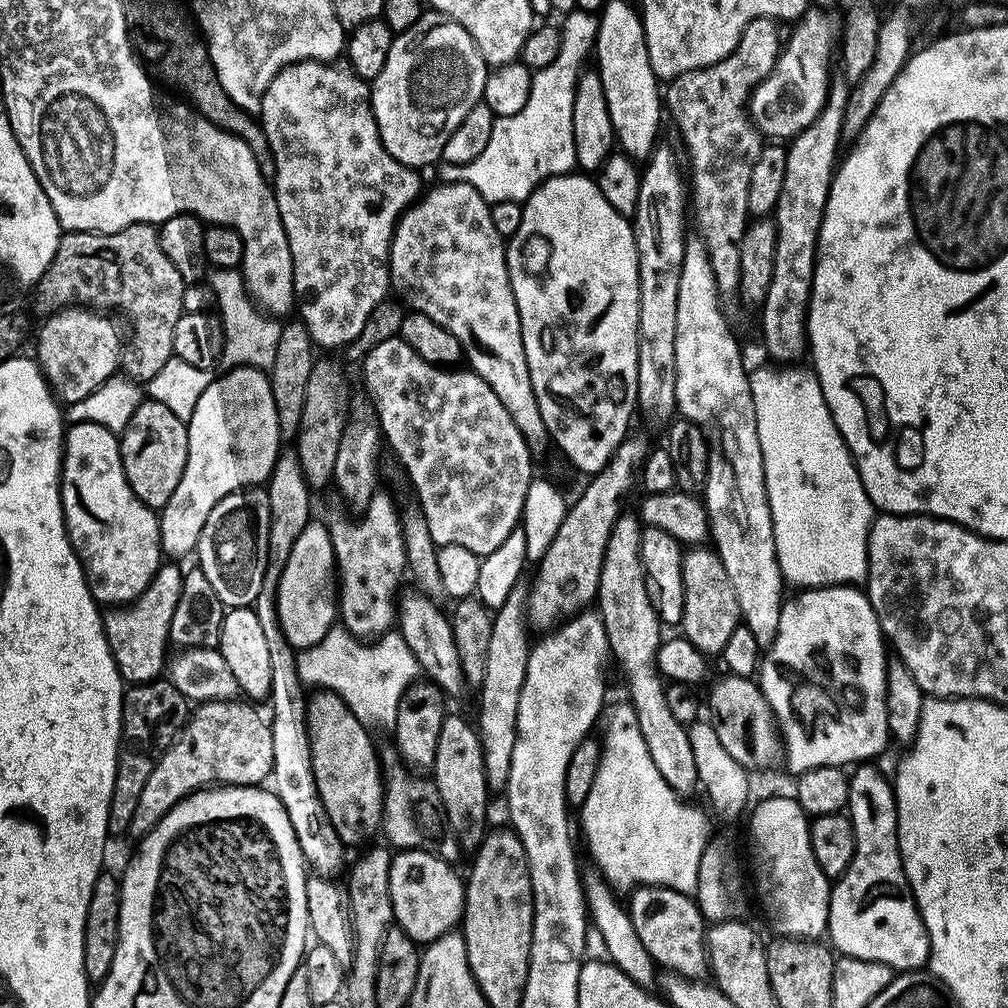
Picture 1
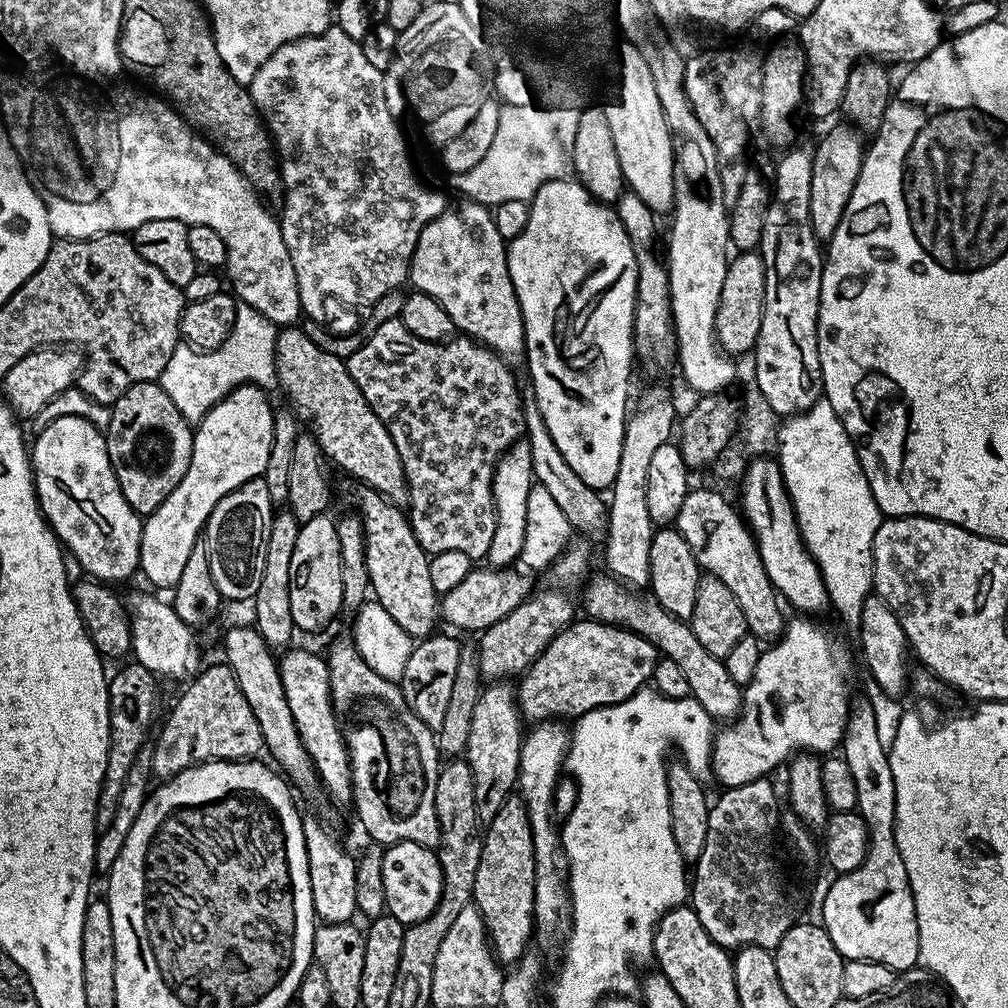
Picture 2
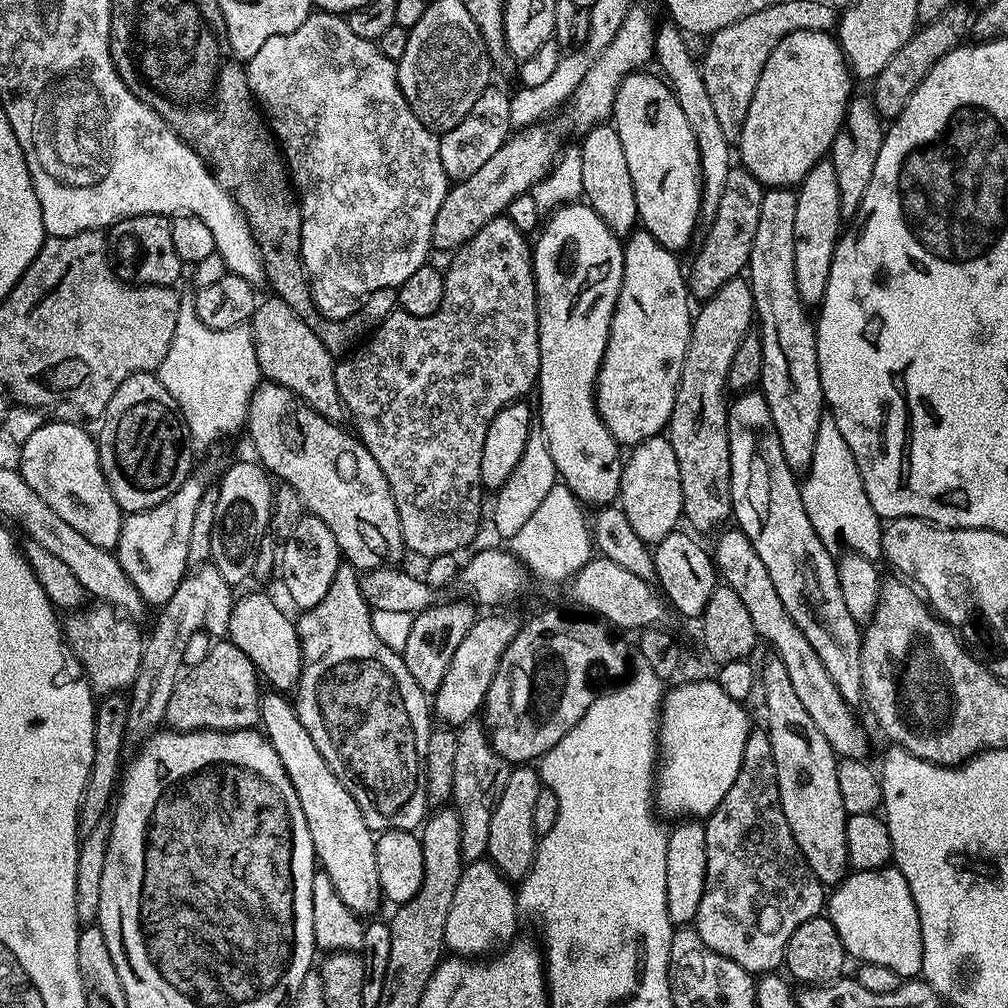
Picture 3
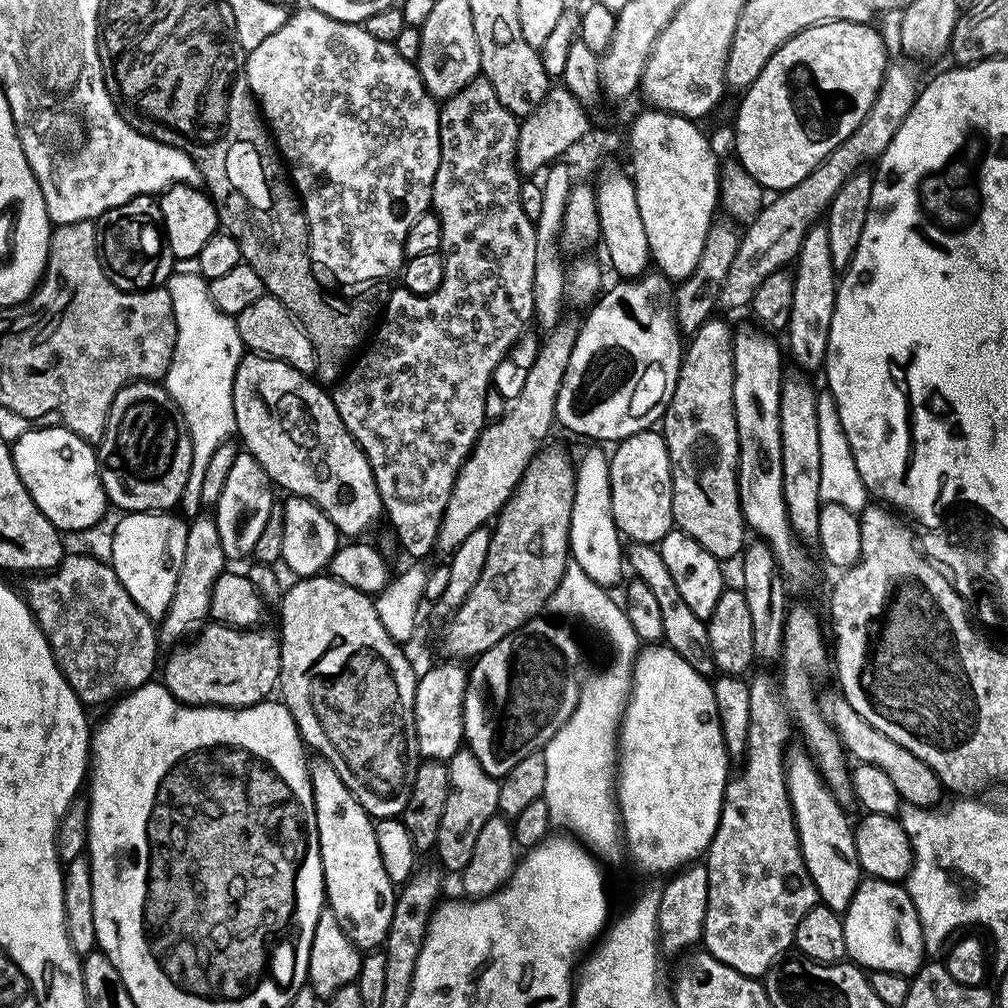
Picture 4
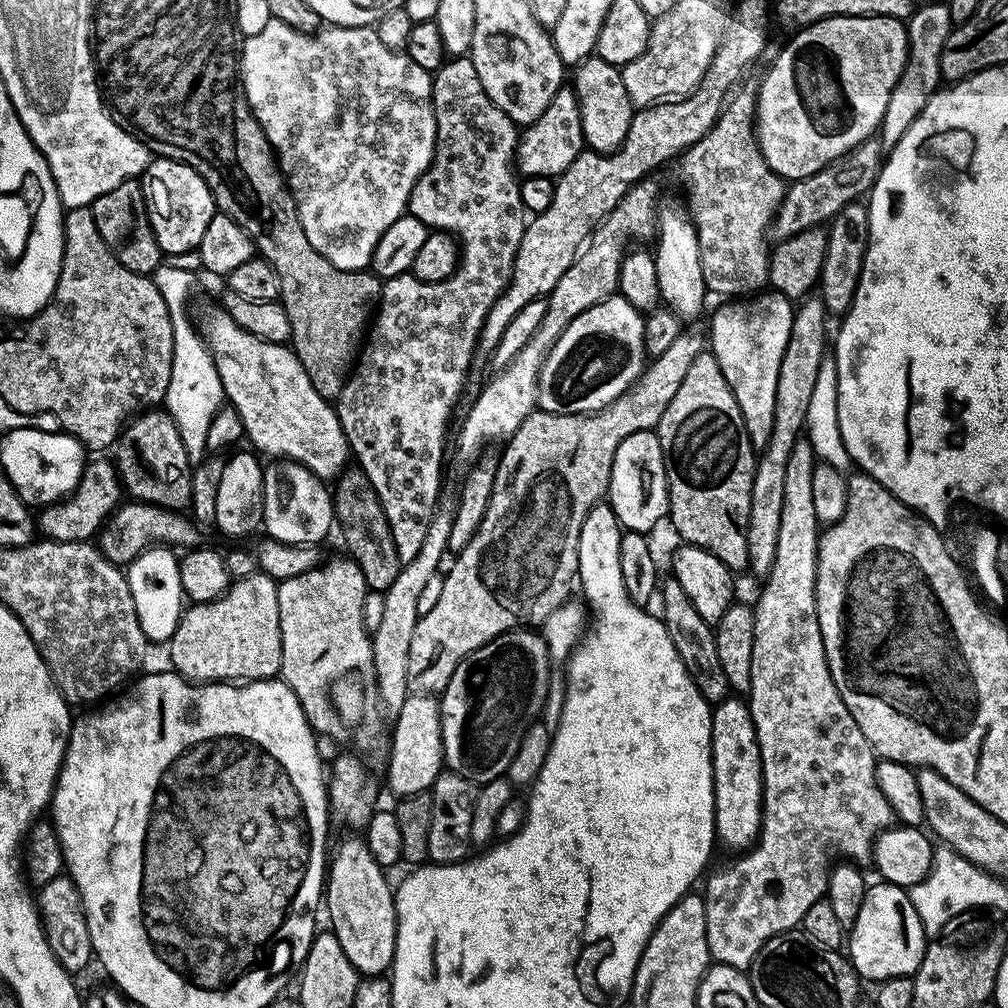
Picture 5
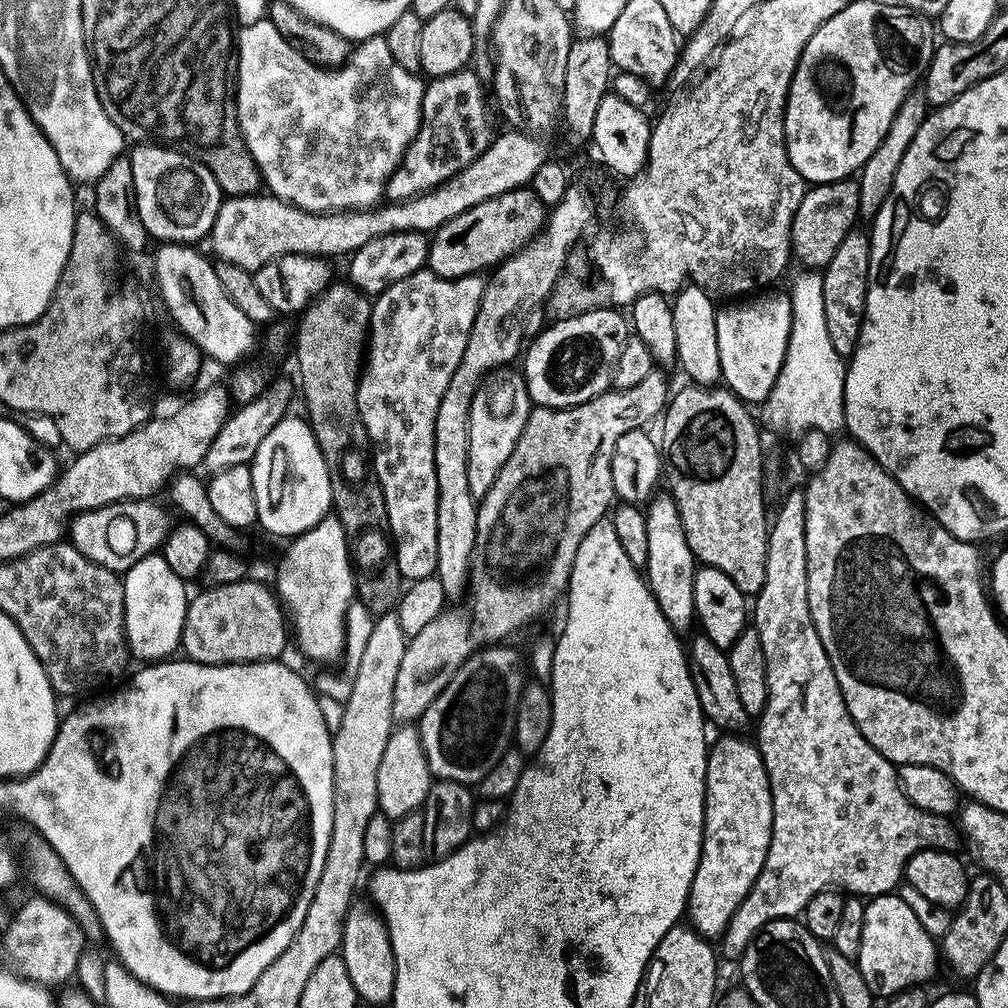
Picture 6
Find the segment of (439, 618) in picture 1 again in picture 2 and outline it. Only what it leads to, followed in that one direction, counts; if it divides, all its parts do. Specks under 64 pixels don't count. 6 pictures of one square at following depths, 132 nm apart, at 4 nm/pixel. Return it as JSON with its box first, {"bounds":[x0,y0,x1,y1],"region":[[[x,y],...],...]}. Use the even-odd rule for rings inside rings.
{"bounds":[356,487,438,638],"region":[[[357,487],[356,508],[360,520],[364,523],[364,557],[368,571],[368,583],[375,603],[380,604],[413,638],[433,635],[435,624],[438,624],[438,593],[430,582],[429,553],[422,550],[418,538],[405,513],[397,505],[390,503],[385,496],[378,494],[373,488]]]}

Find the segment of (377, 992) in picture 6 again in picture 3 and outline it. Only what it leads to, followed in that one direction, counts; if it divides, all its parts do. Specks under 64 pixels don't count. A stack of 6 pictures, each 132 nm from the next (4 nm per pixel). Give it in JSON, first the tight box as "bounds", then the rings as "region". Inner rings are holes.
{"bounds":[259,690,382,918],"region":[[[268,690],[260,697],[260,722],[259,727],[274,750],[278,758],[282,758],[282,766],[298,794],[298,802],[302,802],[302,814],[306,814],[306,826],[310,830],[310,838],[314,842],[314,850],[319,867],[334,882],[334,890],[338,890],[338,898],[354,910],[354,914],[361,918],[372,918],[377,915],[376,912],[382,905],[382,893],[380,883],[378,882],[378,866],[376,865],[376,836],[373,829],[368,827],[364,820],[362,810],[354,798],[338,782],[338,778],[330,770],[326,758],[318,754],[318,746],[314,746],[314,738],[310,738],[310,733],[306,726],[298,718],[293,701],[287,695],[281,694],[275,690]]]}

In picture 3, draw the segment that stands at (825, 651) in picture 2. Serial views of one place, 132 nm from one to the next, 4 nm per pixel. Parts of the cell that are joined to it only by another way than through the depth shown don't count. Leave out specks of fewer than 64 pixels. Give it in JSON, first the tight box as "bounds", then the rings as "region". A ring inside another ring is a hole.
{"bounds":[654,679,753,818],"region":[[[715,679],[692,680],[689,684],[669,687],[664,693],[664,703],[658,721],[658,783],[654,788],[654,804],[661,813],[669,812],[676,818],[707,818],[726,798],[726,790],[738,778],[742,766],[742,750],[746,750],[746,740],[752,731],[753,721],[748,721],[745,705],[732,700],[717,684]]]}

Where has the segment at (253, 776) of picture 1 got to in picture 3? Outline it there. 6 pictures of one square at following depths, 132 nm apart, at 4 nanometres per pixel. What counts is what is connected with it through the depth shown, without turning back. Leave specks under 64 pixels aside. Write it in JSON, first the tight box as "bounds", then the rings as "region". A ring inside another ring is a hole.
{"bounds":[164,642,262,732],"region":[[[230,642],[216,645],[181,675],[166,705],[164,724],[173,732],[198,732],[215,728],[218,732],[237,732],[243,728],[256,728],[260,722],[262,680],[256,667]]]}

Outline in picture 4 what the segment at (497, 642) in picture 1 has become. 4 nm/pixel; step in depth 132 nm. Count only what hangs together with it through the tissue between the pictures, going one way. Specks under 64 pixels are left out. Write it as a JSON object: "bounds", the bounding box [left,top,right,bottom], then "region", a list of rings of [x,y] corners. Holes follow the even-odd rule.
{"bounds":[434,746,500,874],"region":[[[461,746],[446,763],[450,774],[450,786],[446,794],[446,810],[442,810],[442,822],[438,825],[434,856],[440,859],[439,867],[445,873],[448,871],[459,874],[470,863],[482,826],[486,826],[486,822],[497,815],[500,780],[486,774],[486,770],[482,770],[482,766],[479,765],[478,758],[474,758],[474,754],[466,746]]]}

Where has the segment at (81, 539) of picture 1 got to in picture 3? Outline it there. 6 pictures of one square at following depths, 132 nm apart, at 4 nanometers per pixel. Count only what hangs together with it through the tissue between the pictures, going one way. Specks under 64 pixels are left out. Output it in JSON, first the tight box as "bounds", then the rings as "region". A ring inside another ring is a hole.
{"bounds":[18,422,124,549],"region":[[[49,422],[44,424],[19,449],[18,471],[42,494],[42,502],[82,534],[94,546],[115,549],[120,541],[124,516],[100,469],[100,453],[95,439],[83,432],[80,424]]]}

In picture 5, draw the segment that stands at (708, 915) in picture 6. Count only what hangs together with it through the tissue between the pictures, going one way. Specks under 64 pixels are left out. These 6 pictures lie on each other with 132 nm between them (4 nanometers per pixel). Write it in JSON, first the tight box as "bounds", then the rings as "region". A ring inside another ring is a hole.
{"bounds":[712,699,764,850],"region":[[[743,699],[721,700],[712,708],[712,777],[714,778],[717,841],[721,845],[724,843],[728,848],[747,850],[753,847],[760,839],[760,823],[764,817],[764,775],[758,734],[754,730],[754,718]]]}

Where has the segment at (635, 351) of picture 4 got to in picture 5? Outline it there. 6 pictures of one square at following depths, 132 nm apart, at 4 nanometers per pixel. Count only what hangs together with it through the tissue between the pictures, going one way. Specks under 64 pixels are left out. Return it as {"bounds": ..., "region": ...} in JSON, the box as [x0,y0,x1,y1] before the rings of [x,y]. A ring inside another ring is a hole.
{"bounds":[537,294,646,414],"region":[[[619,294],[606,297],[576,318],[554,342],[537,382],[539,407],[554,414],[600,412],[631,388],[646,369],[645,317]]]}

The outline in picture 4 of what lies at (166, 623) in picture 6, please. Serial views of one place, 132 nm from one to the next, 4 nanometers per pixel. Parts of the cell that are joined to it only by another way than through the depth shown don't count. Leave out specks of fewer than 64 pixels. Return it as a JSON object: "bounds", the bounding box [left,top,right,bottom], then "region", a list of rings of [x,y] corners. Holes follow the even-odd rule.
{"bounds":[112,510,188,622],"region":[[[172,510],[129,512],[119,518],[112,536],[112,569],[118,574],[118,582],[122,582],[126,594],[134,598],[149,620],[159,622],[174,598],[174,586],[178,586],[178,570],[182,570],[182,554],[186,554],[188,524]]]}

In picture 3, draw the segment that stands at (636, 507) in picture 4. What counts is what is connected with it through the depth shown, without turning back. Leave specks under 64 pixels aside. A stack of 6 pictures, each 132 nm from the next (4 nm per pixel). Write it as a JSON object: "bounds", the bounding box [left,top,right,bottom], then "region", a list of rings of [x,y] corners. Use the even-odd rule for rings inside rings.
{"bounds":[619,435,684,546],"region":[[[667,435],[651,436],[635,445],[627,453],[620,473],[619,507],[624,509],[630,526],[634,526],[634,534],[642,538],[645,544],[655,546],[662,538],[677,531],[684,515],[684,499],[682,498],[682,482],[678,470],[678,458],[674,454],[674,446]]]}

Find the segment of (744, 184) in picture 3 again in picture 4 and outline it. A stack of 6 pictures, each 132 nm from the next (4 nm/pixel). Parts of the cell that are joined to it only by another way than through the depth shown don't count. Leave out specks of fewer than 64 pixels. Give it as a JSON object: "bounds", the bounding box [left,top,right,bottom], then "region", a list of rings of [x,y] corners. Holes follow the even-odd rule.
{"bounds":[672,219,741,333],"region":[[[717,219],[710,226],[706,234],[706,246],[702,246],[702,258],[698,258],[698,266],[694,266],[694,272],[675,285],[672,293],[672,311],[676,313],[676,326],[681,333],[697,332],[707,320],[713,319],[712,310],[717,309],[722,282],[726,282],[734,254],[738,254],[741,233],[731,219],[723,219]]]}

